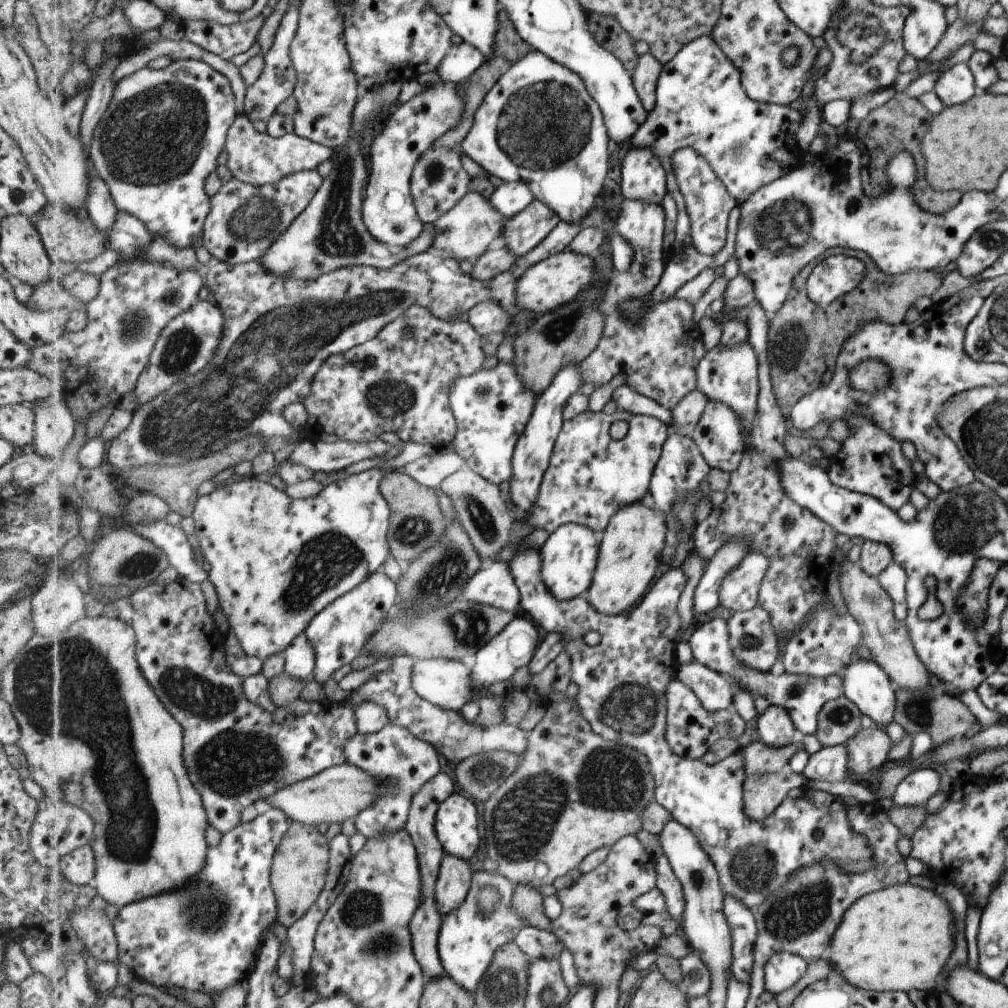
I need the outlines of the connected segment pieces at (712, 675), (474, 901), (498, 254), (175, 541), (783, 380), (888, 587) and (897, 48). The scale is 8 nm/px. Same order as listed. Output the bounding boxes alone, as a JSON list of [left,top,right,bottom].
[[678,660,732,712],[438,871,530,993],[471,246,519,281],[133,521,209,583],[765,248,943,439],[876,562,906,619],[811,31,906,106]]

